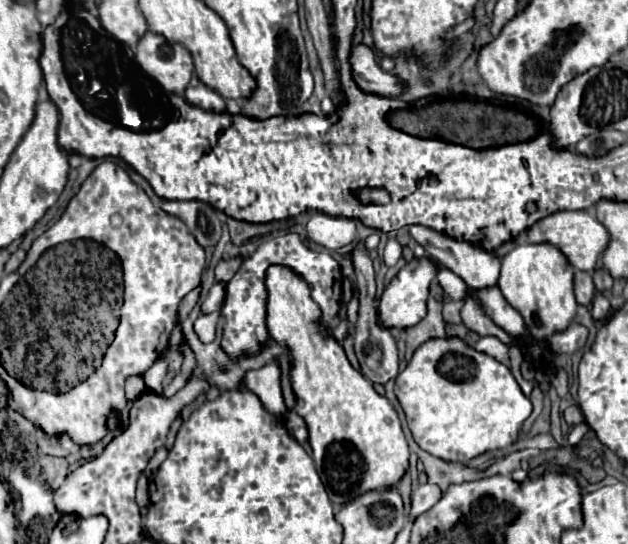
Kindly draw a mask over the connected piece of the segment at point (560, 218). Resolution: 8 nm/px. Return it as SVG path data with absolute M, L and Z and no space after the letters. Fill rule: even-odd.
M590 210L557 211L539 219L535 225L531 225L531 229L527 229L527 243L549 243L567 257L571 267L581 271L593 271L595 263L609 243L609 233Z

